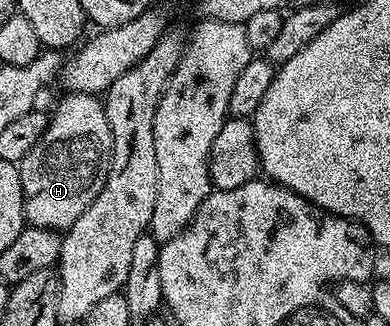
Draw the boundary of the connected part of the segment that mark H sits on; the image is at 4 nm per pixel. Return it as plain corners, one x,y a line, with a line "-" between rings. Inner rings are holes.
67,94
52,111
46,131
18,164
26,222
31,227
65,232
104,189
114,152
112,129
101,98

